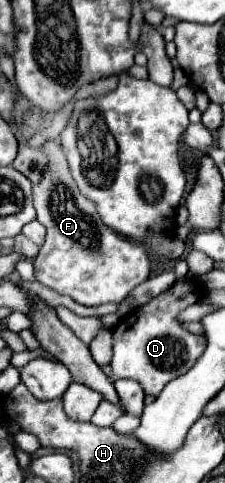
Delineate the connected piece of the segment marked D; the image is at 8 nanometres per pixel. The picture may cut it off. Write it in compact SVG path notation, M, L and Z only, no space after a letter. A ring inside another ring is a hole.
M200 281L174 283L168 291L160 293L148 305L126 315L112 329L112 339L114 339L114 355L110 361L112 381L120 377L136 379L142 383L148 395L156 397L168 381L172 381L178 375L184 375L202 355L206 343L202 341L202 335L188 333L182 327L182 323L170 315L180 315L180 311L184 311L188 305L196 301L202 301L202 297L204 297L204 285Z

